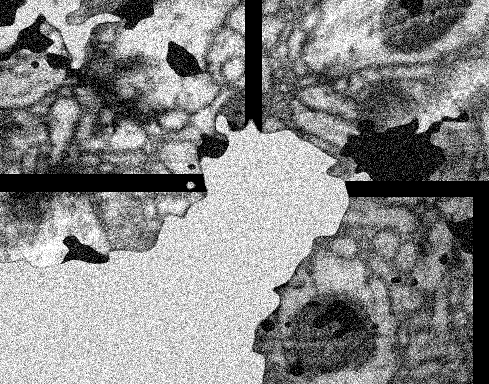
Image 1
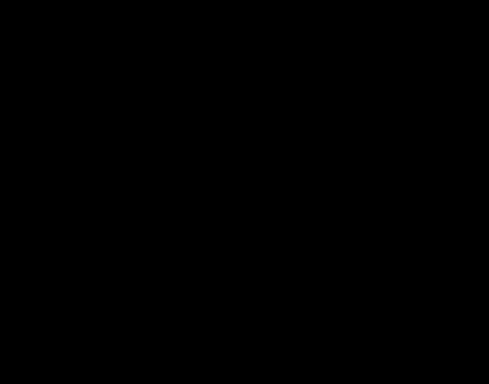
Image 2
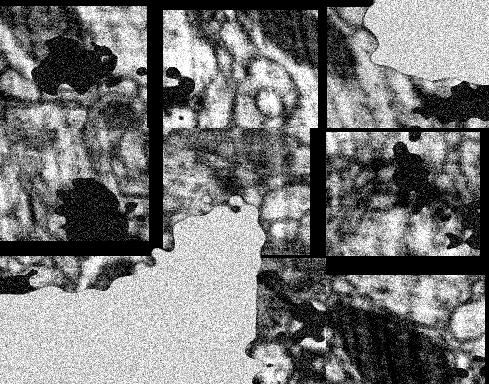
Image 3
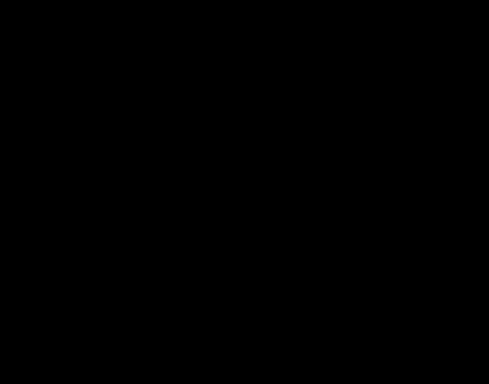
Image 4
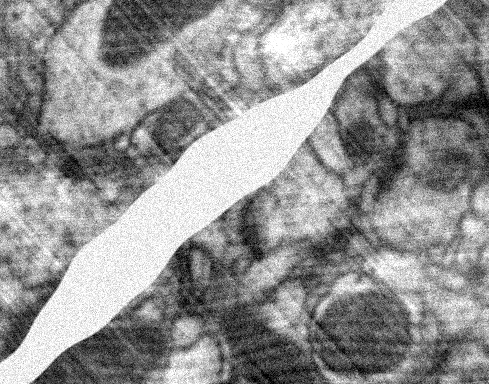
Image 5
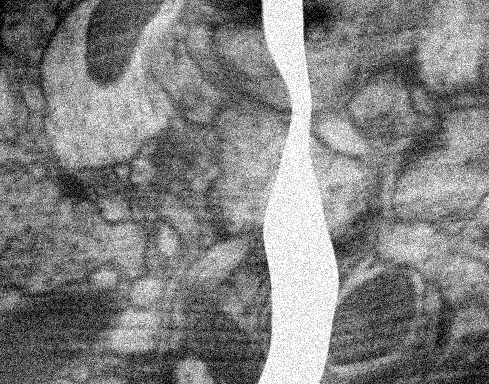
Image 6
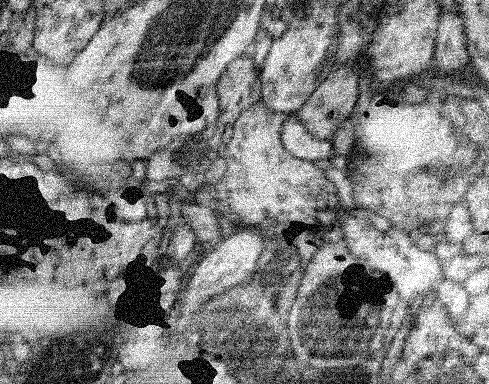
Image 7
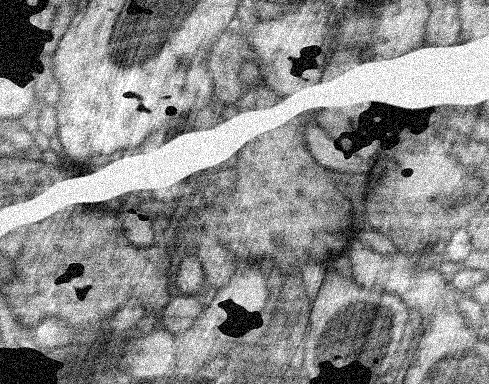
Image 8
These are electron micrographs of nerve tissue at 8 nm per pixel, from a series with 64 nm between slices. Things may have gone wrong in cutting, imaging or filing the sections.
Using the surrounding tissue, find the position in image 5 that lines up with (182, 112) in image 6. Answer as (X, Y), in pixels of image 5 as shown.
(200, 88)

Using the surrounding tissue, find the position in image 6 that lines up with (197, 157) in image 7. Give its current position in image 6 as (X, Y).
(178, 162)

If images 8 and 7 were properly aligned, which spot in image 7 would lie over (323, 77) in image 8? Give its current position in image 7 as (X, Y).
(315, 92)

